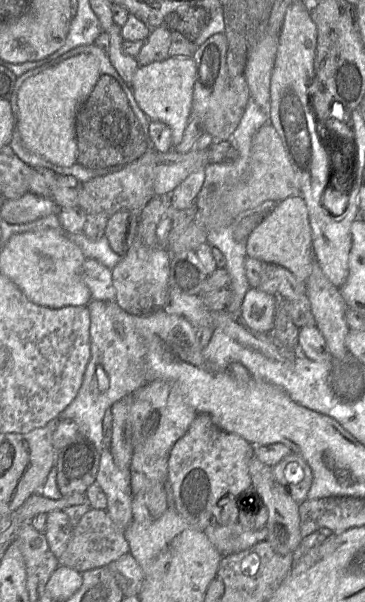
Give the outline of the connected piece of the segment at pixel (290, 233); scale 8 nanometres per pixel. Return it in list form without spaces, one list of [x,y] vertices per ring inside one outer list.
[[[291,196],[278,202],[274,209],[255,226],[245,244],[248,257],[284,267],[298,280],[306,281],[315,261],[308,210],[302,197]]]

